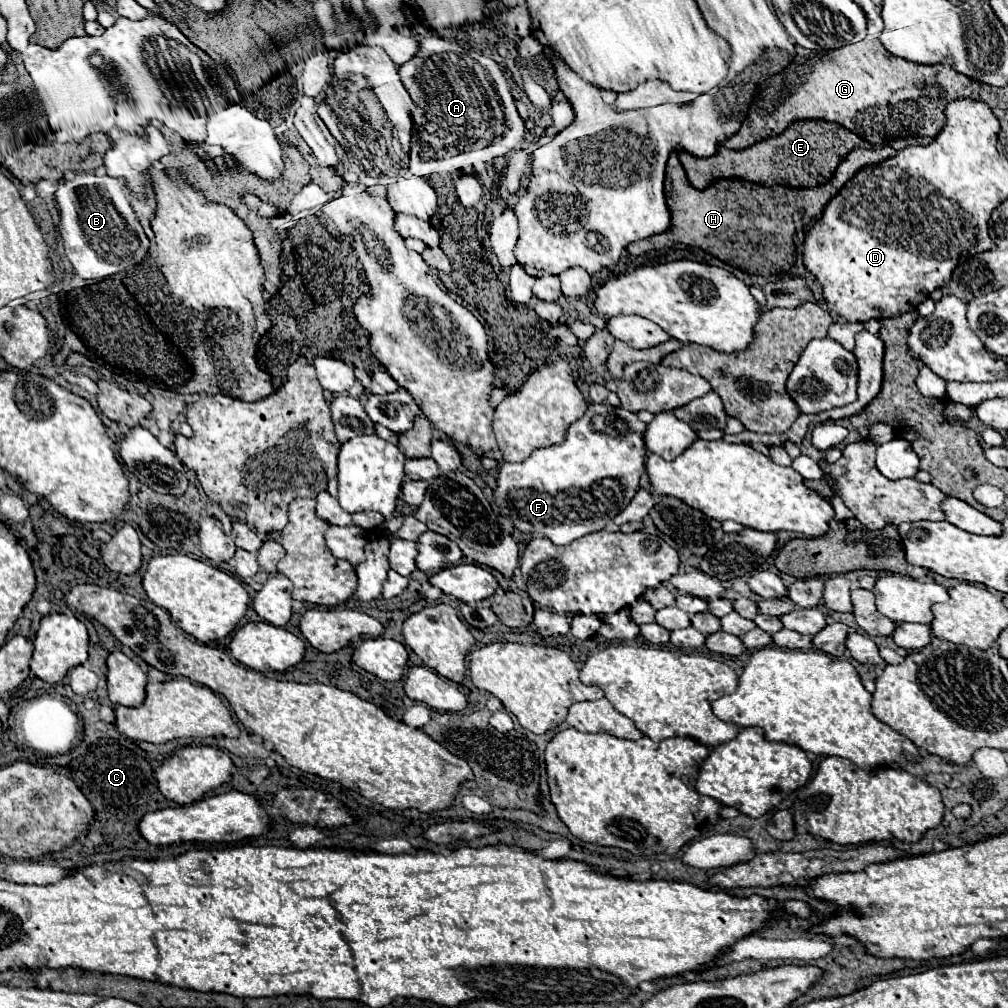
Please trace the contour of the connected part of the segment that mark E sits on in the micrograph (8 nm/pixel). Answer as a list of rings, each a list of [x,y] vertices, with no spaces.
[[[800,120],[788,126],[782,134],[770,136],[766,140],[760,140],[744,150],[730,150],[720,148],[710,158],[696,158],[690,152],[680,152],[682,166],[686,170],[686,176],[694,188],[706,188],[712,182],[720,178],[744,178],[756,184],[764,186],[790,186],[790,188],[814,188],[824,182],[828,182],[836,166],[842,162],[842,158],[854,150],[854,148],[872,148],[873,146],[852,134],[850,130],[842,128],[840,124],[824,122],[824,120]]]

